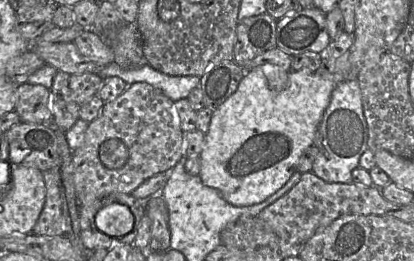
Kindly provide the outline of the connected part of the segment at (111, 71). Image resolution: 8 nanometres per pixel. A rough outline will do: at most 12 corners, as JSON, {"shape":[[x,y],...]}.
{"shape":[[113,62],[98,73],[128,86],[144,82],[173,102],[200,85],[199,76],[171,76],[149,64],[122,68]]}

